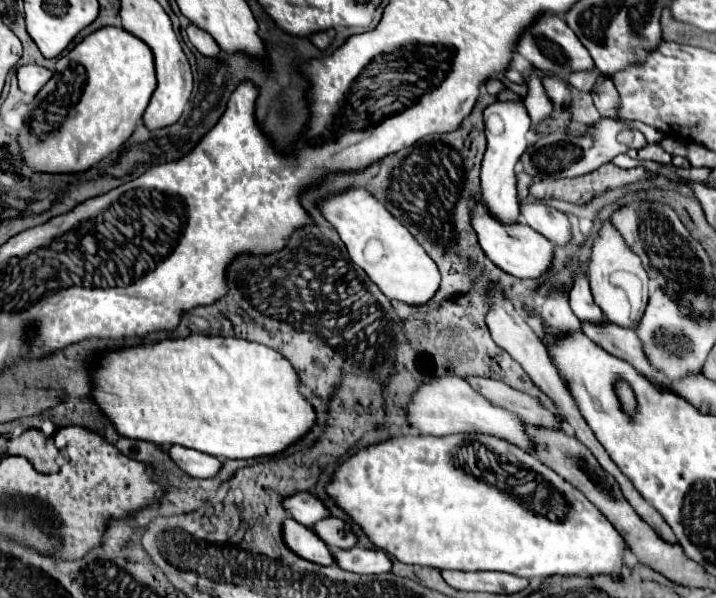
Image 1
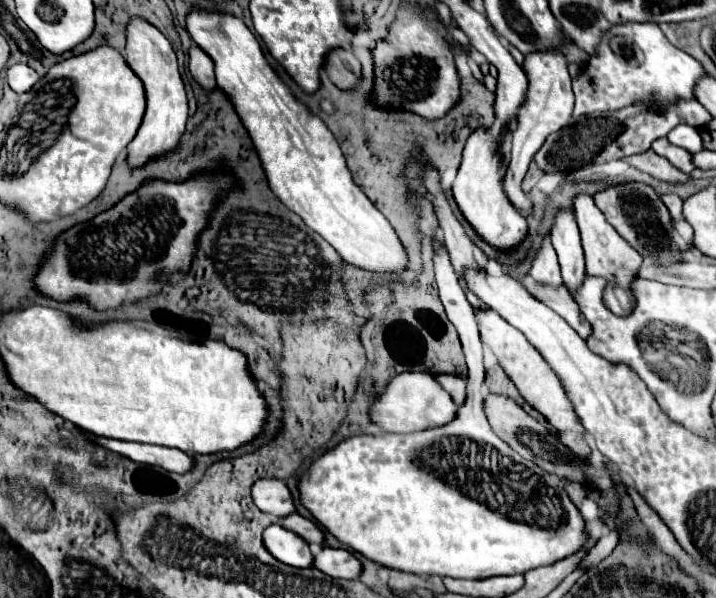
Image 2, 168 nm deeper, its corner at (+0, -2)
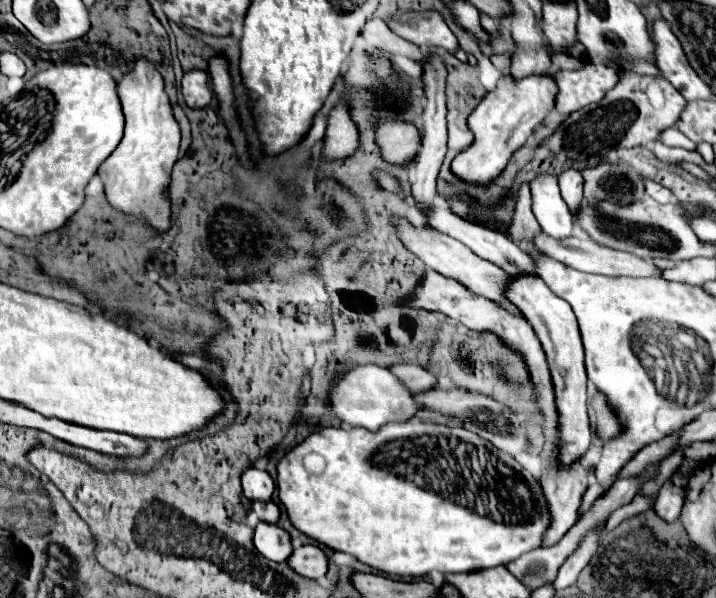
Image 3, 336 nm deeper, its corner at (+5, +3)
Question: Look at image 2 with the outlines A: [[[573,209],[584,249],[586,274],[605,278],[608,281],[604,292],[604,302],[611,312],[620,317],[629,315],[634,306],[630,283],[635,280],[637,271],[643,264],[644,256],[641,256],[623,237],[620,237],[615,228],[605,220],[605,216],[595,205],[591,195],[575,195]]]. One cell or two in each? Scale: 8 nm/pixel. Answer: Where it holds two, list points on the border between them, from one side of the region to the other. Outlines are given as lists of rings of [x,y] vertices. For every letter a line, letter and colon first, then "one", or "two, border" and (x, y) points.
A: one

